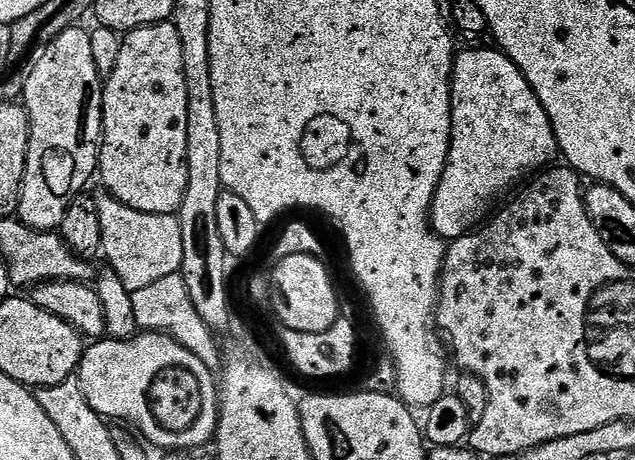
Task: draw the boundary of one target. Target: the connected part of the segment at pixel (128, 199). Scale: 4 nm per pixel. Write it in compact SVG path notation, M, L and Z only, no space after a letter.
M171 21L156 22L153 26L140 26L136 30L127 31L123 35L124 43L122 44L122 53L118 55L118 64L114 64L114 72L106 75L106 81L103 83L104 88L104 111L102 112L102 137L100 139L100 161L98 163L98 178L104 181L103 189L108 194L117 198L122 204L128 205L130 208L137 209L138 212L152 214L173 214L179 211L182 204L182 196L186 196L186 76L182 68L182 40L178 40L178 28L174 28Z

